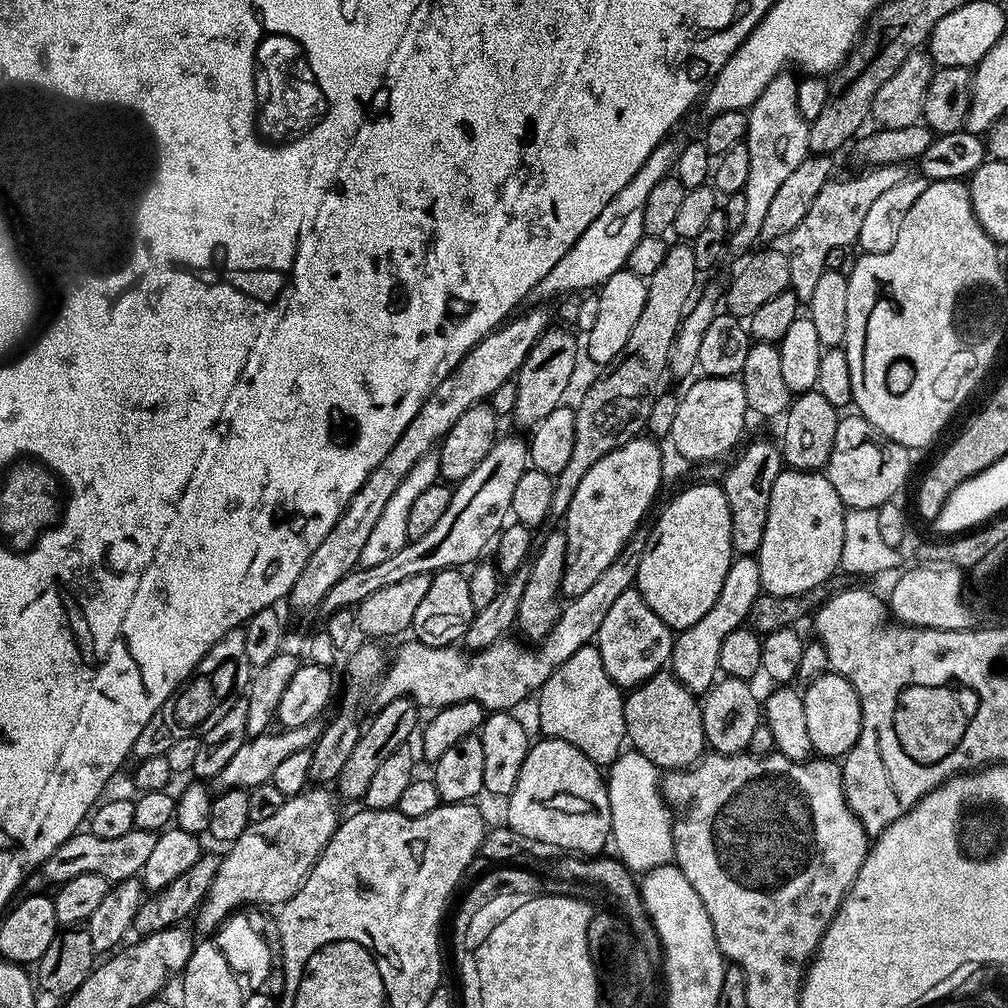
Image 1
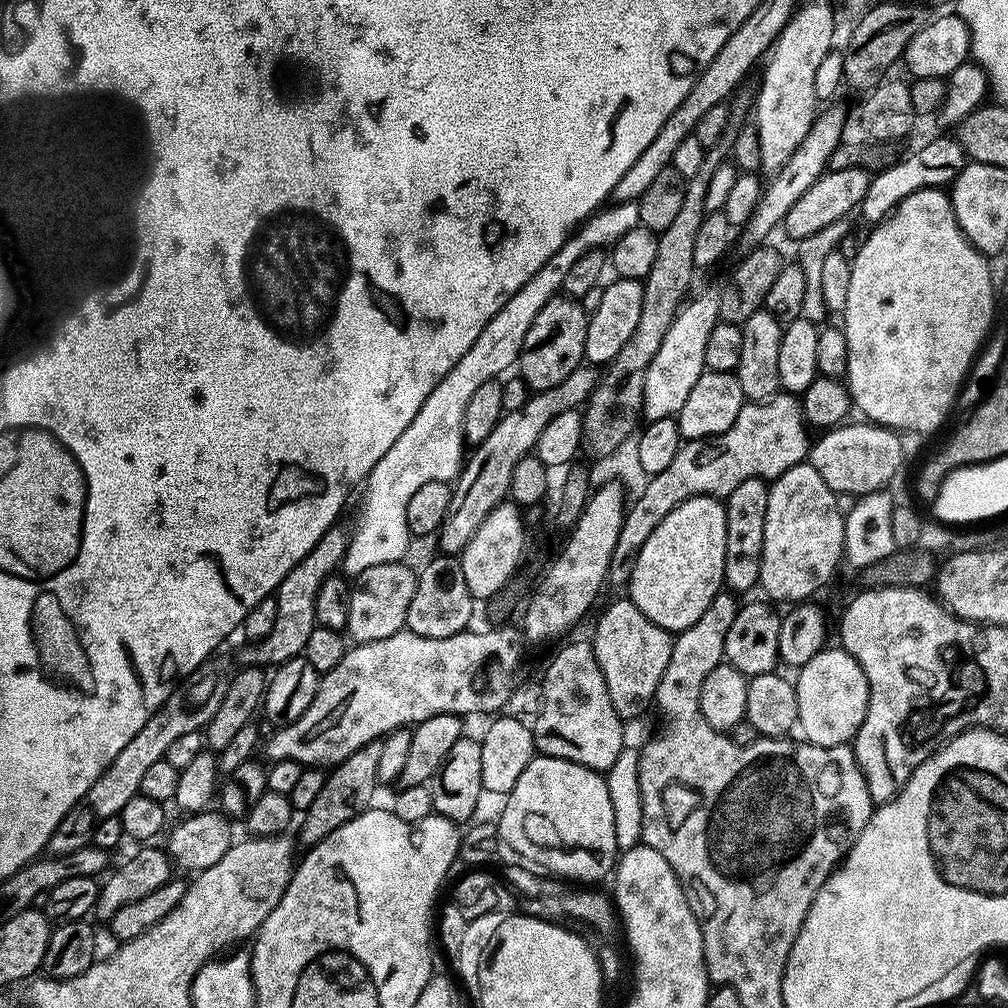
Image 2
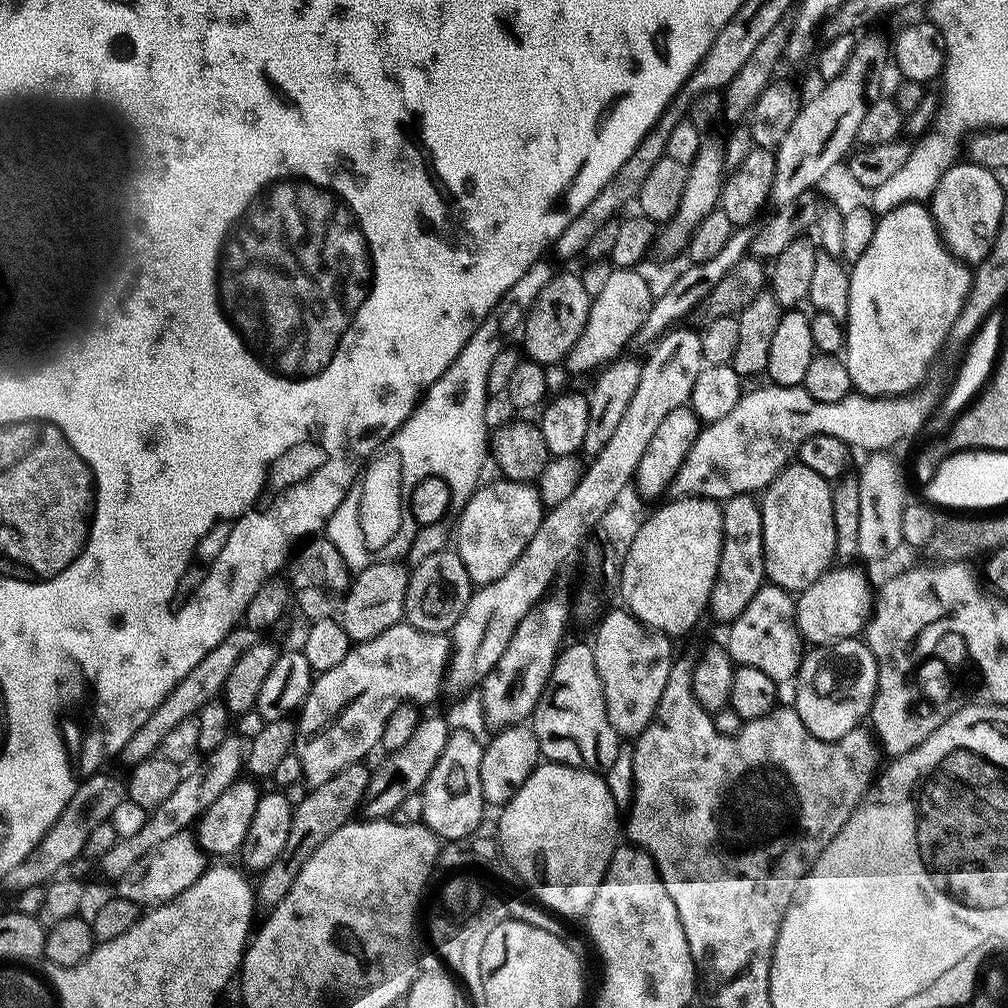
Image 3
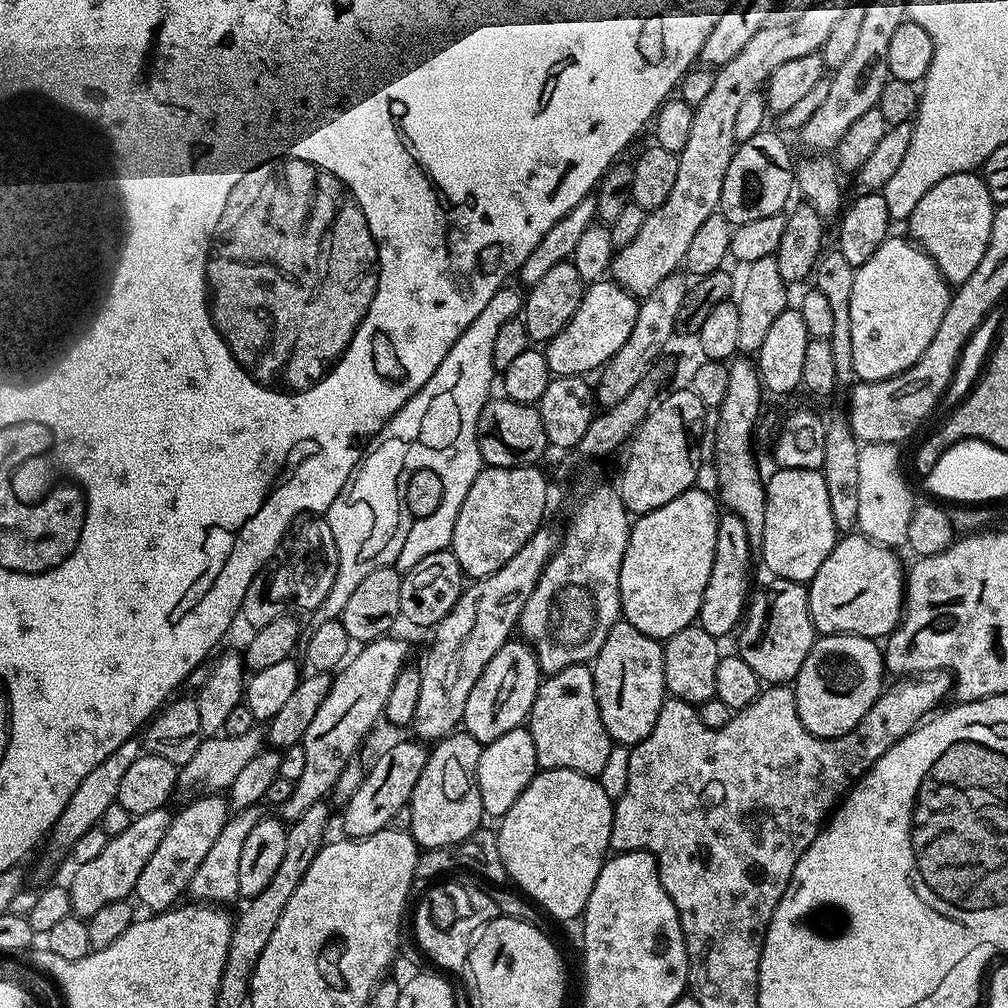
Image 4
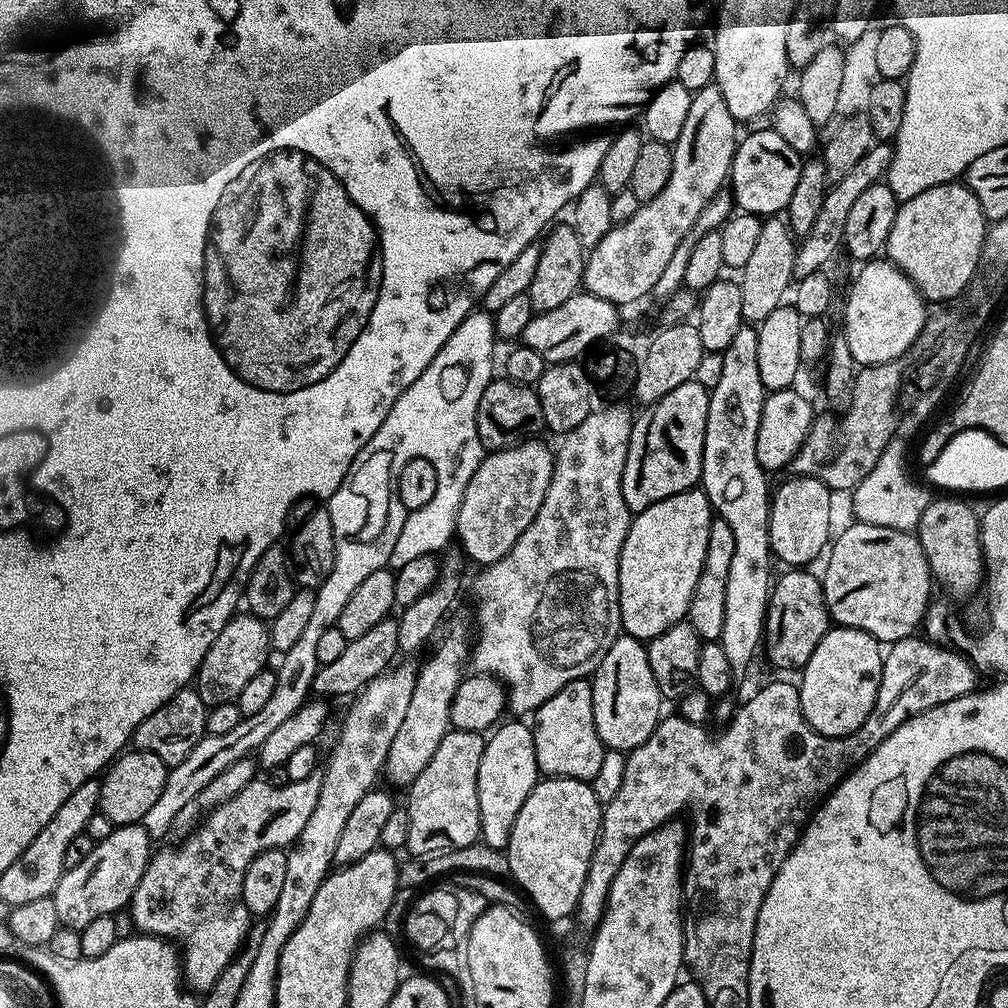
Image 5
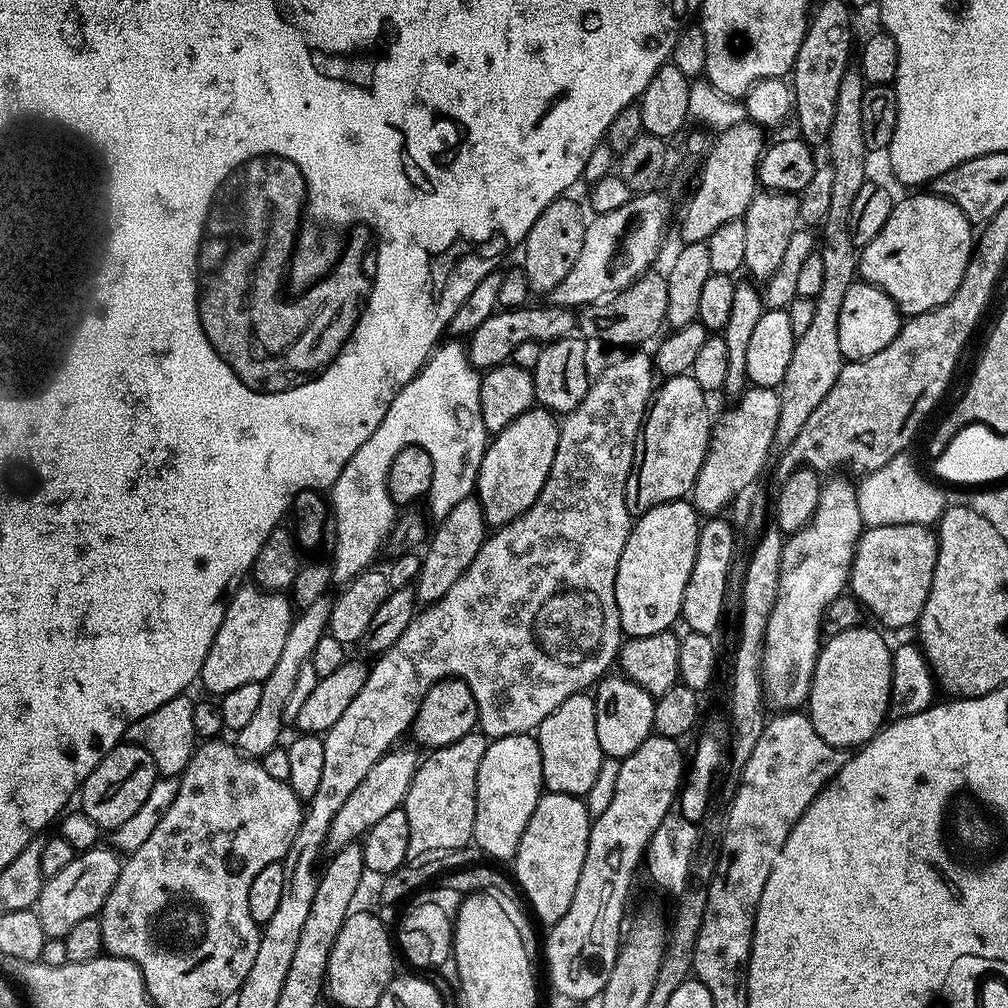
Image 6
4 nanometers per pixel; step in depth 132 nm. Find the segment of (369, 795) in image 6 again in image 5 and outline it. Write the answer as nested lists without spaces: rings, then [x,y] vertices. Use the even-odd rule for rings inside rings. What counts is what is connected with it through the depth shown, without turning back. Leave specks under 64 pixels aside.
[[[452,632],[441,642],[424,669],[419,669],[416,689],[410,698],[410,710],[406,710],[406,718],[402,718],[402,726],[398,726],[398,734],[394,734],[388,757],[384,759],[382,772],[390,783],[410,786],[414,778],[426,770],[426,762],[434,758],[434,750],[438,750],[442,738],[446,738],[452,728],[452,703],[469,664],[470,640],[460,632]]]

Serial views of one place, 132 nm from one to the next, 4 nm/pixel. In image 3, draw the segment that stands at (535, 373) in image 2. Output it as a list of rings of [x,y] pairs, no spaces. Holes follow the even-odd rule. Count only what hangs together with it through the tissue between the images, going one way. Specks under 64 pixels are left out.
[[[557,271],[542,286],[538,298],[532,303],[528,315],[524,317],[522,333],[524,332],[524,348],[528,351],[527,359],[533,364],[550,366],[567,361],[572,347],[582,338],[582,330],[586,326],[586,318],[590,314],[593,296],[586,294],[586,286],[582,286],[580,276],[572,272]]]

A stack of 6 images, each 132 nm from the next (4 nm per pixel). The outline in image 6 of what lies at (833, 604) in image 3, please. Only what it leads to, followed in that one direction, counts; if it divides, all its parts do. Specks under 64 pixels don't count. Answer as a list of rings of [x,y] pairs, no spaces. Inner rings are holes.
[[[887,524],[886,526],[878,526],[877,528],[865,527],[860,534],[860,541],[856,543],[854,550],[854,558],[852,559],[852,569],[848,574],[848,588],[851,595],[855,596],[857,604],[863,606],[877,620],[877,625],[885,624],[888,628],[908,628],[917,623],[922,614],[922,606],[926,606],[926,598],[930,594],[930,586],[934,578],[934,566],[938,562],[938,550],[940,549],[940,541],[937,533],[933,531],[927,524]]]

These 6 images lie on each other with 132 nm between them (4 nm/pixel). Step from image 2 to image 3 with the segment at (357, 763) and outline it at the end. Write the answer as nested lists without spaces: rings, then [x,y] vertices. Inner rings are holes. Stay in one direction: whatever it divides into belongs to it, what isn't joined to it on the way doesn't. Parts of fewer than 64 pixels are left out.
[[[361,762],[338,770],[338,774],[330,778],[330,782],[322,782],[322,786],[309,790],[306,798],[302,798],[302,802],[298,802],[293,807],[286,847],[282,849],[282,854],[278,854],[278,858],[274,858],[270,867],[259,873],[260,884],[258,880],[254,891],[261,905],[274,906],[282,902],[282,898],[290,894],[290,886],[294,886],[294,878],[298,878],[302,866],[306,866],[314,850],[318,850],[318,846],[322,846],[322,842],[326,842],[326,838],[330,838],[334,830],[349,823],[361,811],[368,795],[368,784],[372,781],[372,772],[366,765],[367,763]]]

